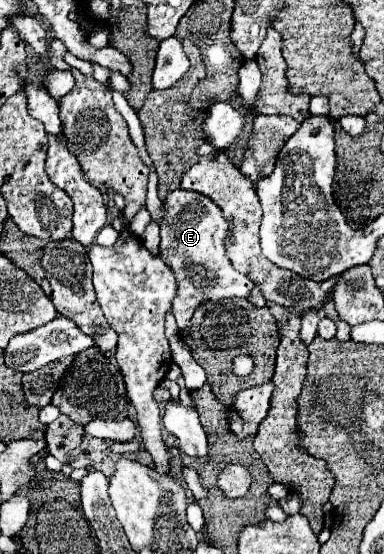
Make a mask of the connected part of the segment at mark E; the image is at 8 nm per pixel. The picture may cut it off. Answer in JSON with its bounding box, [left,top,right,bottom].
[160,188,254,330]

